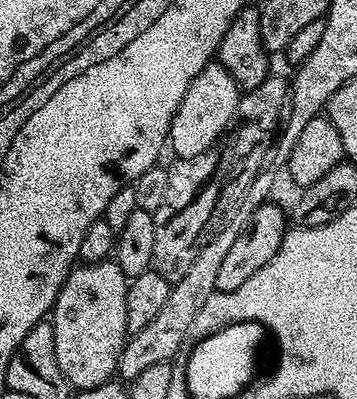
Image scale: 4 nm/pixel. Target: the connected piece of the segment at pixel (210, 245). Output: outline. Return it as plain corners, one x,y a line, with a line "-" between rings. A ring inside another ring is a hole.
263,168
258,171
256,177
252,178
249,185
245,187
245,193
228,211
220,228
214,232
212,238
199,252
199,256
195,256
195,260
191,263
191,268
187,268
183,280
170,285
167,300
163,303
163,308
159,308
158,314
151,319
151,324
147,324
147,328
139,328
139,332
128,335
117,365
117,374
122,379
132,380
135,376
139,376
139,372
144,372
146,368
151,368
154,364
172,362
174,356
179,352
179,344
185,342
187,328
191,328
195,315
199,313
199,308
203,308
203,303
211,295
217,293
215,279
223,264
223,259
227,256
227,251
235,245
239,232
243,232
243,228
249,223
254,212
261,207
262,203
268,201
272,183
272,169

